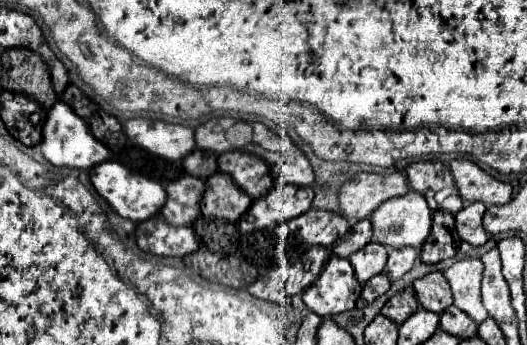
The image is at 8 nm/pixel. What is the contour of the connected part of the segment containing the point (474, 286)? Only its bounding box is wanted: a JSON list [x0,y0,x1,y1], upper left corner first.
[445,258,487,324]

